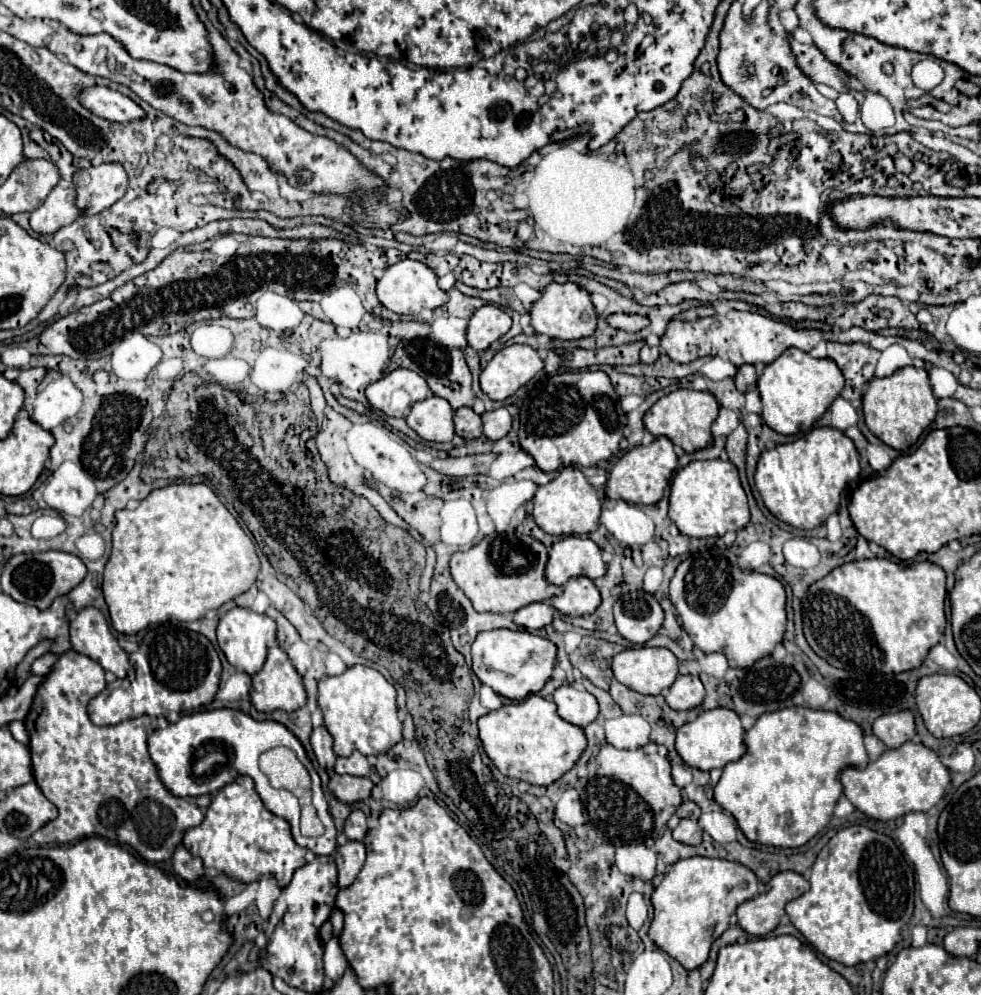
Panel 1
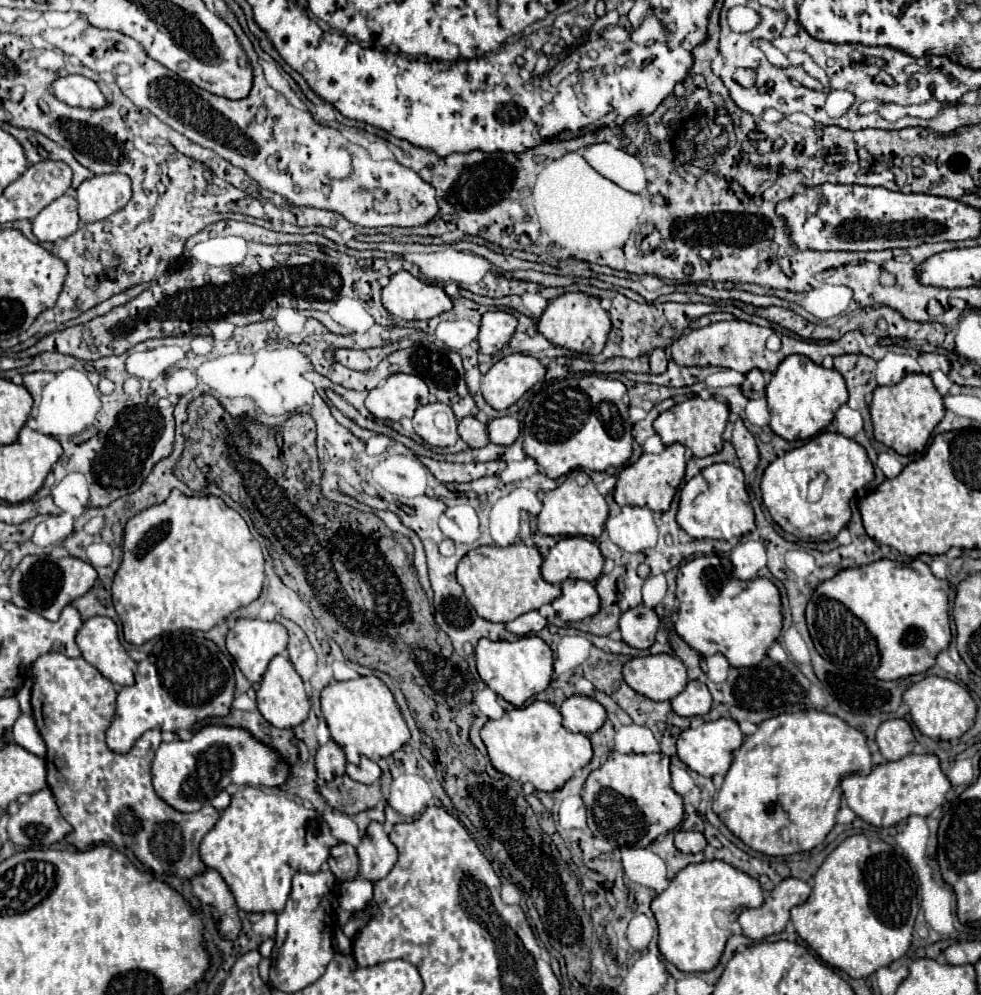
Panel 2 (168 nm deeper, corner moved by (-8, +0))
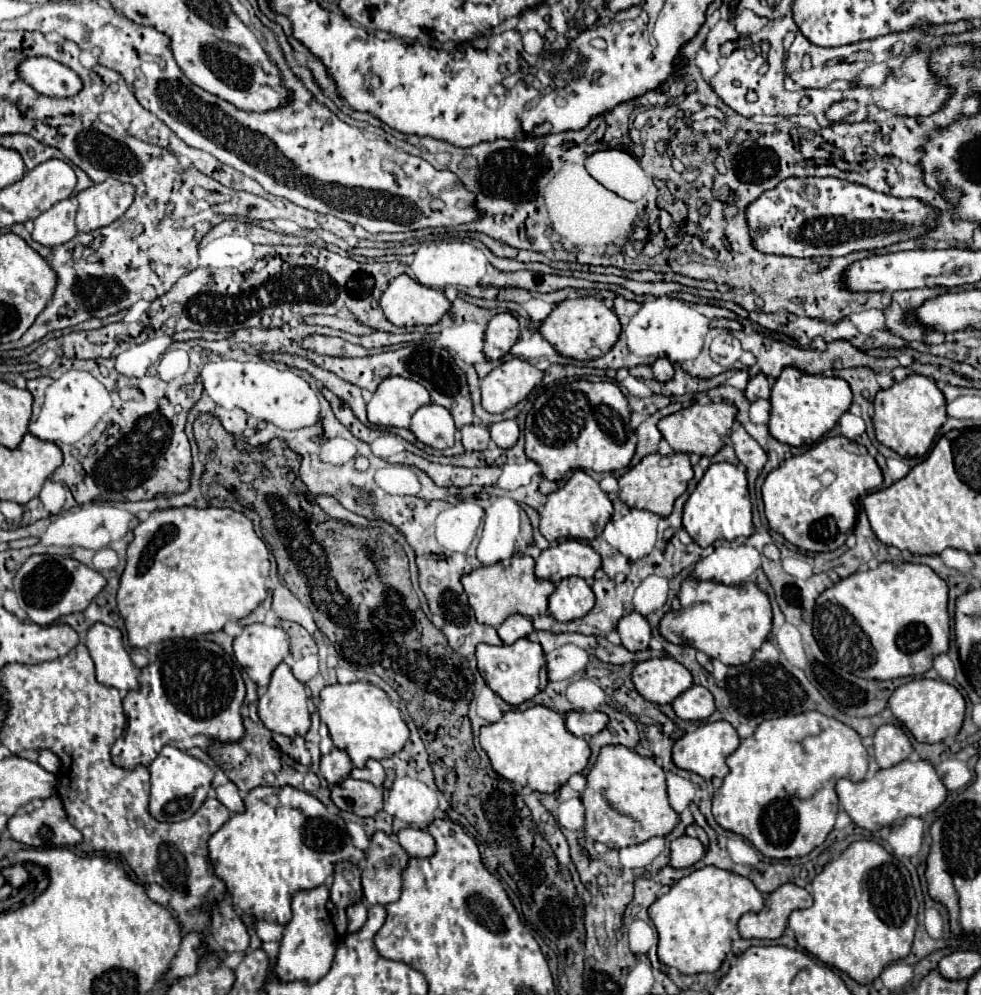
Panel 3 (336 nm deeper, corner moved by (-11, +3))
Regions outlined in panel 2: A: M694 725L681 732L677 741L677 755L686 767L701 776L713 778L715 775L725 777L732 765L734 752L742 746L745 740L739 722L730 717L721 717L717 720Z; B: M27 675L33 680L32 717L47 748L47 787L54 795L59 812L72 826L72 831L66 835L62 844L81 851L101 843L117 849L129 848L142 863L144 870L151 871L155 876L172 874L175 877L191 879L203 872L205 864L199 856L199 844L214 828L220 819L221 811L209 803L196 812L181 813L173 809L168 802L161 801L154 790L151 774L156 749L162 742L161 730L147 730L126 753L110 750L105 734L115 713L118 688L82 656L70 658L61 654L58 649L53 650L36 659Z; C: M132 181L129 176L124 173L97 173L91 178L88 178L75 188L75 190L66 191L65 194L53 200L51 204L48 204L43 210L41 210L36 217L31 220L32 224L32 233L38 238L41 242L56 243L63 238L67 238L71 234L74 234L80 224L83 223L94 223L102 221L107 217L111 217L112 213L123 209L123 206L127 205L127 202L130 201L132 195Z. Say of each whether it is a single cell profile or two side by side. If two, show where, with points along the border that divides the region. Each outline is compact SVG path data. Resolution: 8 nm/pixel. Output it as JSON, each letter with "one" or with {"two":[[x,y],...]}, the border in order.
{"A":"one","B":"one","C":{"two":[[74,190],[77,212],[81,223]]}}

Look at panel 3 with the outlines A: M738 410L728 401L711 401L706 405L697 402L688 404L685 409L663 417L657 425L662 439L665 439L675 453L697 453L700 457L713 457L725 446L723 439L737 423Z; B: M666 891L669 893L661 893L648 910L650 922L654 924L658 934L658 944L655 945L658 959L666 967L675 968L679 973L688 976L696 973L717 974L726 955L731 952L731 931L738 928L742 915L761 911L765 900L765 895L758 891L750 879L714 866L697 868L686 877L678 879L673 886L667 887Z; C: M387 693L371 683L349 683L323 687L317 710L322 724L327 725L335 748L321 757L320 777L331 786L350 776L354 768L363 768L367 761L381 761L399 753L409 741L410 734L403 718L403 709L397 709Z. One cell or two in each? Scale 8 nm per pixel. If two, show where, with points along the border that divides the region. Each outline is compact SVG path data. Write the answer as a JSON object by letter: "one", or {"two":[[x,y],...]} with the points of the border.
{"A":"one","B":"one","C":{"two":[[335,748],[340,748],[348,756],[354,767]]}}

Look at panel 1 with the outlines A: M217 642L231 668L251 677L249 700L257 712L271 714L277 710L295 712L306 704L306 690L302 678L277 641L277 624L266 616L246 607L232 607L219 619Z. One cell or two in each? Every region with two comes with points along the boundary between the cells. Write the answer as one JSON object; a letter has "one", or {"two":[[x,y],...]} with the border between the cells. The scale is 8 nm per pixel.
{"A":{"two":[[275,642],[267,648],[263,665],[251,677]]}}

